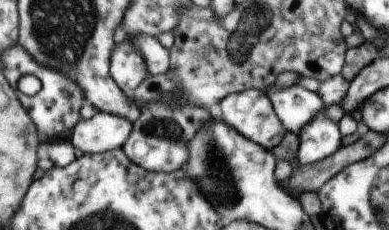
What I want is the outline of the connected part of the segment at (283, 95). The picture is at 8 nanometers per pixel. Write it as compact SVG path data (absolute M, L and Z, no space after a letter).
M272 84L263 93L267 95L273 112L283 125L285 132L294 135L298 135L301 127L307 121L311 121L321 109L325 109L316 93L307 91L299 85L275 89Z

